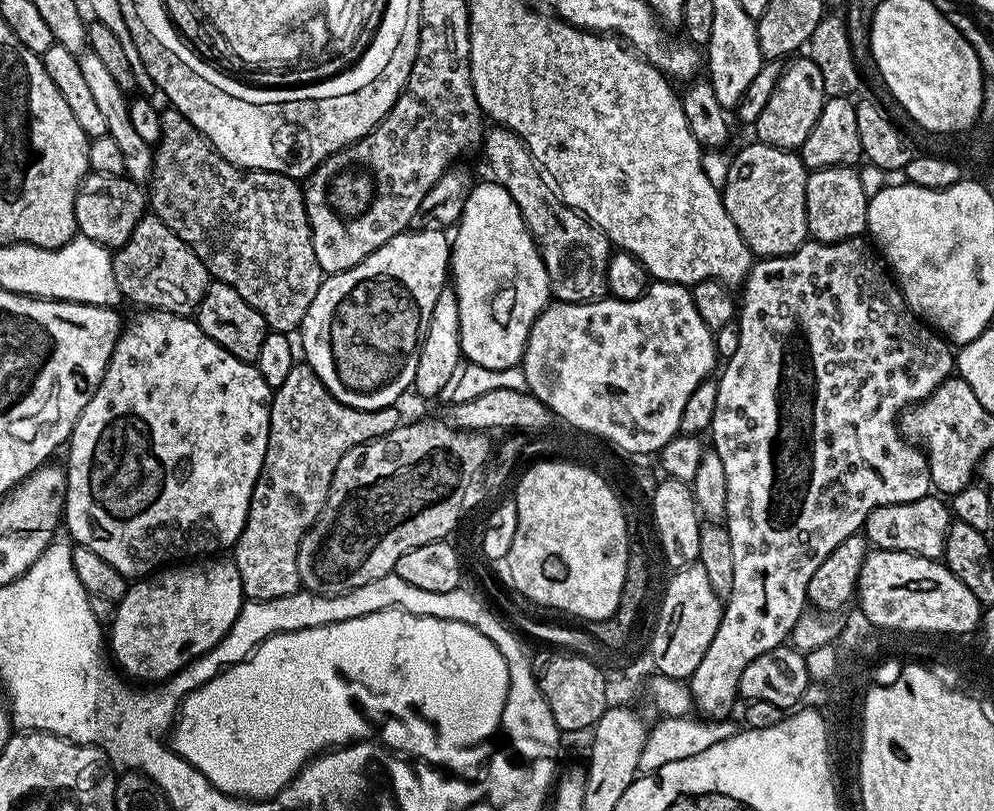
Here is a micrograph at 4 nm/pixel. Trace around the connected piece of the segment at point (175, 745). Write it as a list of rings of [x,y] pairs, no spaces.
[[[387,608],[377,612],[365,612],[362,618],[346,618],[346,622],[334,622],[326,626],[314,626],[306,630],[294,630],[293,632],[279,632],[270,638],[266,638],[249,654],[242,662],[231,664],[223,672],[219,672],[210,682],[206,682],[198,690],[194,690],[180,703],[179,713],[170,729],[170,746],[190,766],[203,774],[215,788],[223,789],[228,780],[228,771],[232,768],[232,760],[238,767],[233,770],[232,776],[240,783],[244,792],[260,792],[264,788],[264,764],[260,760],[276,760],[280,752],[276,748],[289,748],[300,762],[307,761],[325,750],[335,749],[337,746],[347,745],[349,742],[360,742],[380,724],[379,743],[396,754],[413,758],[425,764],[431,764],[441,770],[447,770],[452,774],[472,774],[476,767],[483,765],[489,759],[490,747],[488,743],[492,740],[495,732],[501,731],[500,719],[502,710],[506,706],[506,694],[508,693],[508,667],[506,658],[474,626],[443,620],[442,618],[430,618],[410,614],[401,608]]]

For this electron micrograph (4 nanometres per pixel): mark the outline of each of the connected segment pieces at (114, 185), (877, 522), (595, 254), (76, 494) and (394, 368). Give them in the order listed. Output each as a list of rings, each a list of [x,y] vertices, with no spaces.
[[[89,171],[76,191],[74,218],[76,231],[81,236],[98,242],[103,248],[115,250],[134,234],[134,226],[146,215],[146,192],[141,185],[129,180],[127,176],[98,174]]]
[[[936,494],[918,498],[914,502],[902,502],[875,508],[866,518],[862,532],[873,549],[894,550],[906,554],[918,554],[922,558],[940,560],[944,555],[946,534],[952,525],[953,515],[949,505]]]
[[[489,127],[484,133],[483,148],[492,171],[489,172],[491,179],[514,198],[534,242],[540,247],[551,295],[566,304],[588,304],[591,300],[605,299],[609,295],[610,241],[607,234],[563,200],[518,134],[508,128]]]
[[[159,310],[137,312],[140,313],[129,324],[127,321],[123,325],[102,382],[98,390],[94,390],[90,402],[86,402],[86,410],[82,410],[66,445],[68,489],[64,492],[62,517],[66,528],[68,524],[67,535],[76,544],[94,550],[98,558],[106,558],[106,562],[110,562],[110,566],[114,566],[114,570],[118,570],[125,578],[143,578],[169,562],[184,562],[189,558],[220,554],[223,553],[220,552],[223,548],[231,549],[235,545],[236,539],[246,526],[250,498],[254,494],[254,486],[264,465],[270,426],[270,389],[255,363],[234,358],[234,354],[218,346],[218,342],[214,342],[204,333],[195,319]]]
[[[421,228],[419,230],[405,230],[390,238],[378,250],[371,252],[358,266],[354,266],[345,272],[333,272],[325,275],[320,284],[318,294],[314,294],[314,302],[310,302],[310,310],[306,310],[306,318],[300,323],[298,337],[304,347],[303,359],[318,374],[320,381],[326,386],[326,390],[338,402],[346,406],[354,406],[358,410],[378,410],[379,408],[391,408],[397,403],[396,399],[404,391],[411,389],[416,382],[418,370],[418,354],[422,342],[426,338],[426,326],[430,326],[430,314],[434,314],[434,302],[438,302],[438,294],[450,280],[450,236],[447,231],[434,228]]]

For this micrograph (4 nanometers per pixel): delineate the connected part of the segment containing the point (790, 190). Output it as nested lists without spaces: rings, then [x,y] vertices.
[[[759,142],[751,143],[736,157],[733,155],[728,165],[726,182],[722,189],[726,214],[730,214],[730,222],[738,226],[738,234],[742,234],[746,246],[757,257],[788,256],[809,239],[806,222],[806,182],[809,169],[804,167],[795,151]]]

